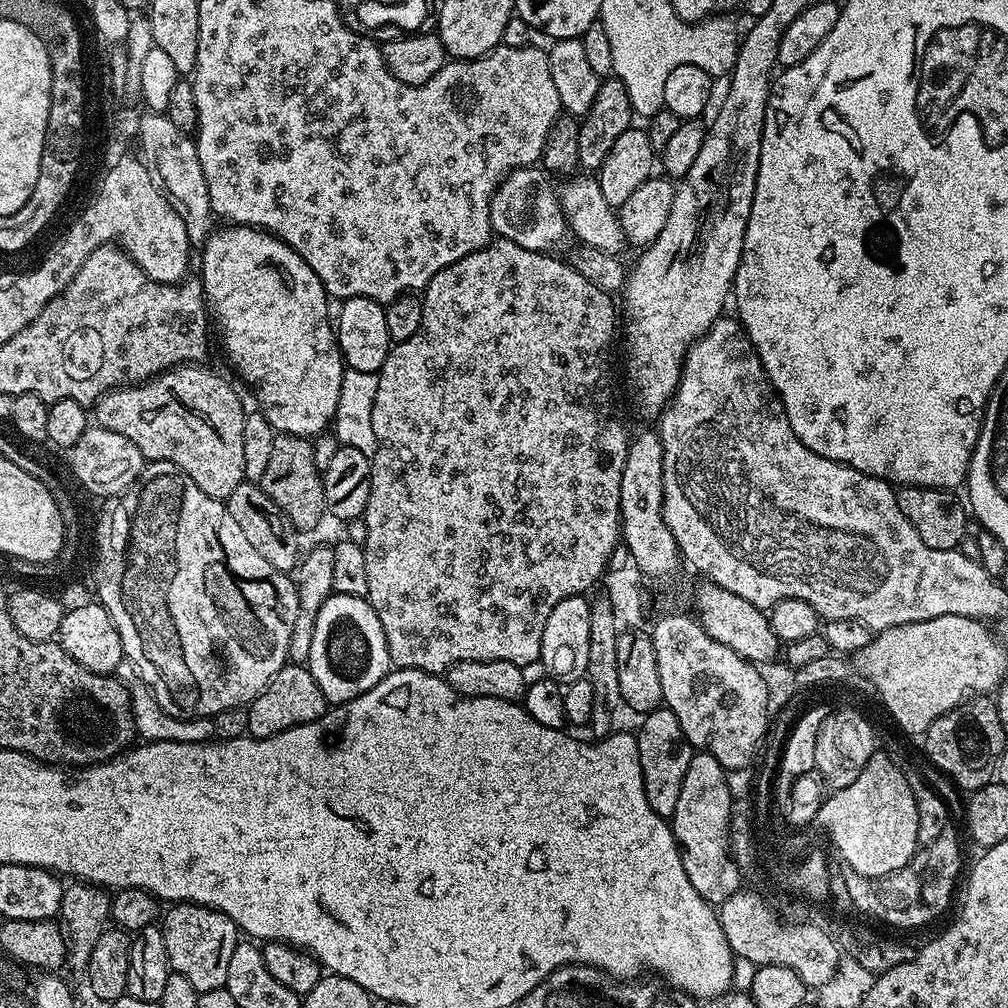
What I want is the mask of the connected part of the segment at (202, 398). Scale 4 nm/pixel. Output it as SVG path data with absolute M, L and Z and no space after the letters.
M196 362L181 364L159 376L153 376L151 380L145 380L143 384L113 388L96 401L94 420L106 430L122 434L134 442L145 461L174 462L178 470L194 478L194 486L198 486L198 490L206 490L206 494L215 500L227 501L228 496L234 494L240 484L245 483L242 426L246 407L240 401L239 394L218 373L200 367L204 366Z

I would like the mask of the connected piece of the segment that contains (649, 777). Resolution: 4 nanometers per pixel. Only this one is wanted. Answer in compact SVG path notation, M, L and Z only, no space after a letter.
M661 706L643 717L640 729L634 732L636 739L636 762L642 766L642 782L646 790L646 802L654 814L670 818L674 806L678 806L678 794L682 790L682 778L690 767L693 746L682 730L682 722L674 718L672 711Z

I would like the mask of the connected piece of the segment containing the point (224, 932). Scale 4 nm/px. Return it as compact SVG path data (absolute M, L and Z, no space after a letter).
M172 904L169 909L162 916L169 969L182 974L196 992L223 988L230 957L234 955L238 943L236 923L226 914L201 904Z

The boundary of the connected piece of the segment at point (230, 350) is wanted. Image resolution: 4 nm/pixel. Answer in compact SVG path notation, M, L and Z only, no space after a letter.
M228 224L220 226L212 232L208 240L203 244L202 251L204 257L200 260L200 272L204 286L204 299L210 309L211 319L220 327L220 340L224 343L224 352L228 355L228 360L232 363L232 368L252 387L252 392L256 395L259 411L270 422L270 426L276 429L277 433L286 436L303 436L305 438L315 438L329 431L330 425L335 421L338 410L338 394L342 394L342 374L346 367L344 358L340 354L340 345L336 343L336 334L333 321L328 320L328 303L330 297L318 274L307 262L298 255L293 248L286 246L277 236L272 236L269 232L264 232L260 228L247 228L244 224Z

